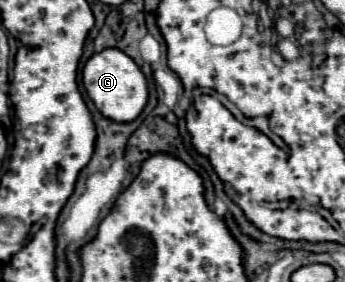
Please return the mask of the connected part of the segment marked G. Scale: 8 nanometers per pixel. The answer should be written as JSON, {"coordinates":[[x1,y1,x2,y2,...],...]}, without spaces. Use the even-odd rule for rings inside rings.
{"coordinates":[[105,48,99,54,93,54,83,68,83,86,89,98,95,102,97,110,113,122,133,122,147,104,147,80,139,66,121,50]]}

